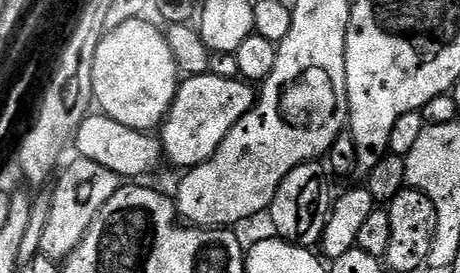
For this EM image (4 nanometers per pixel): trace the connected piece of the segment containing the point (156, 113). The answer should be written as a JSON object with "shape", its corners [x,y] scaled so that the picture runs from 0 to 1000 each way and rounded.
{"shape":[[[315,62],[278,73],[278,88],[224,128],[209,176],[200,322],[222,418],[278,469],[326,484],[361,443],[387,352],[391,275],[359,121],[317,77]]]}

